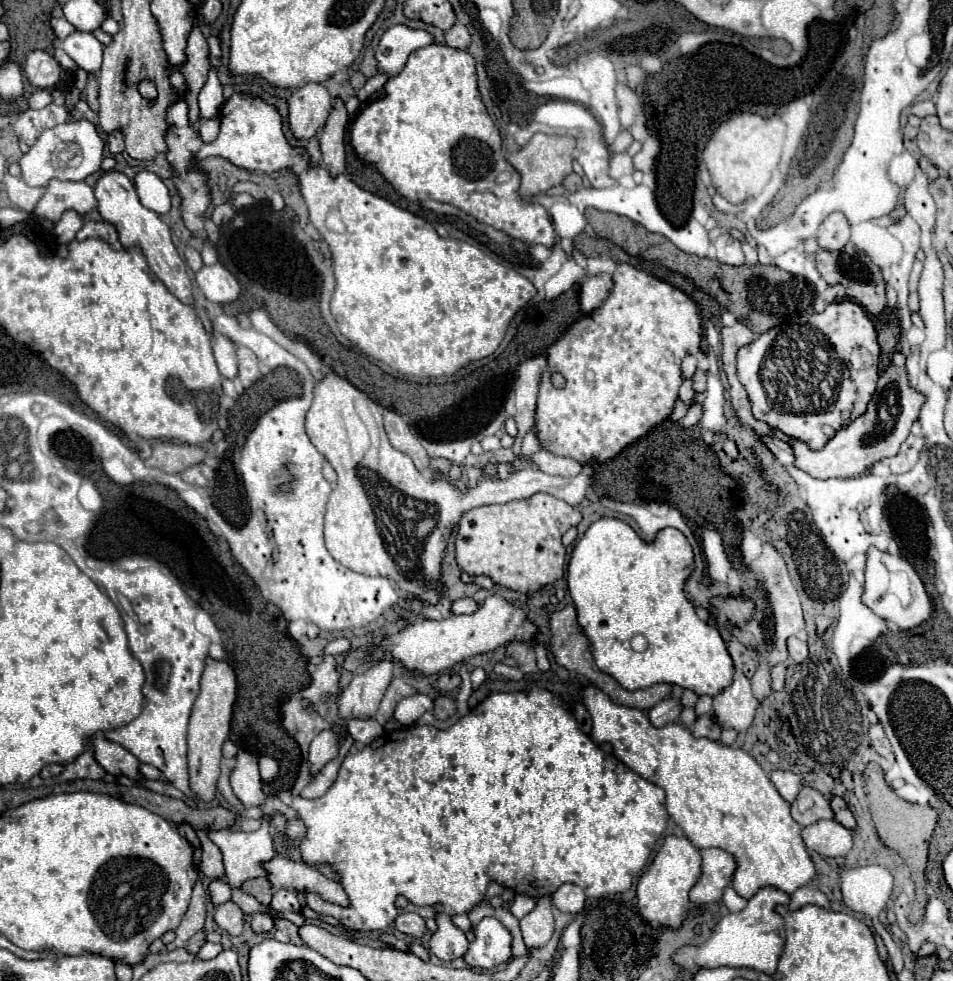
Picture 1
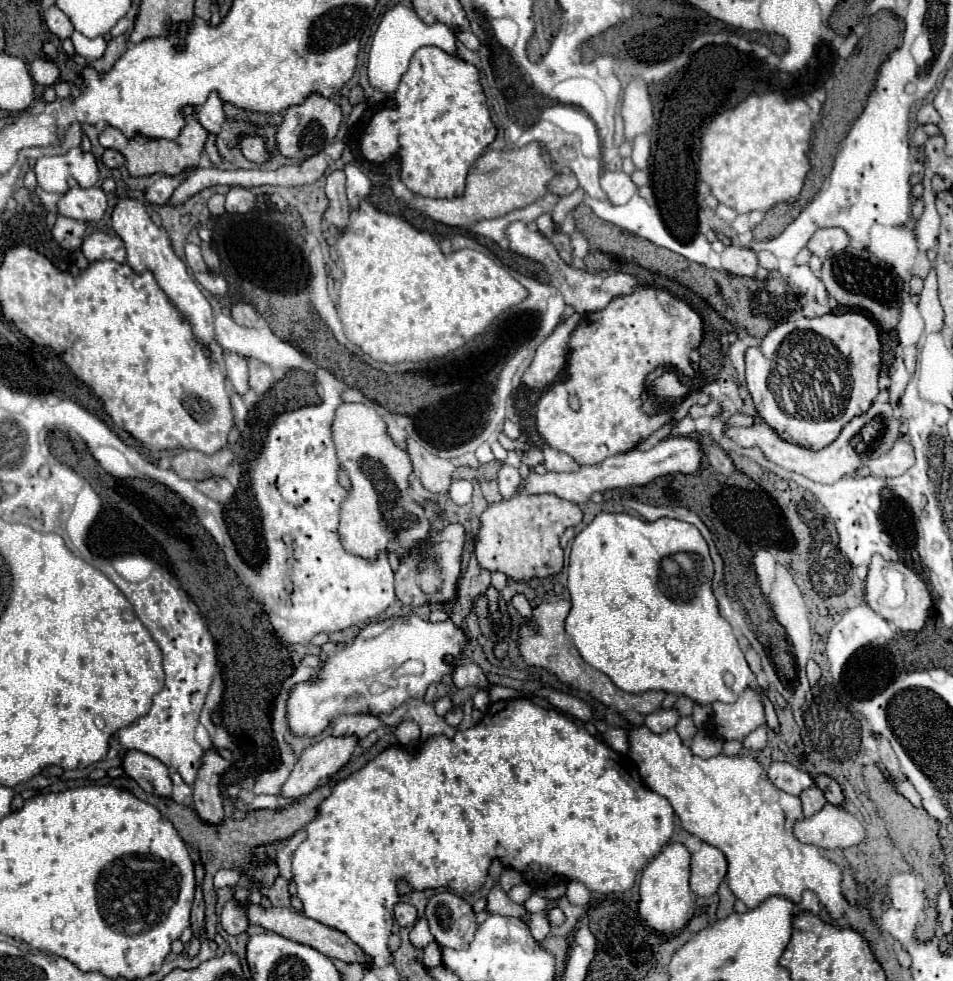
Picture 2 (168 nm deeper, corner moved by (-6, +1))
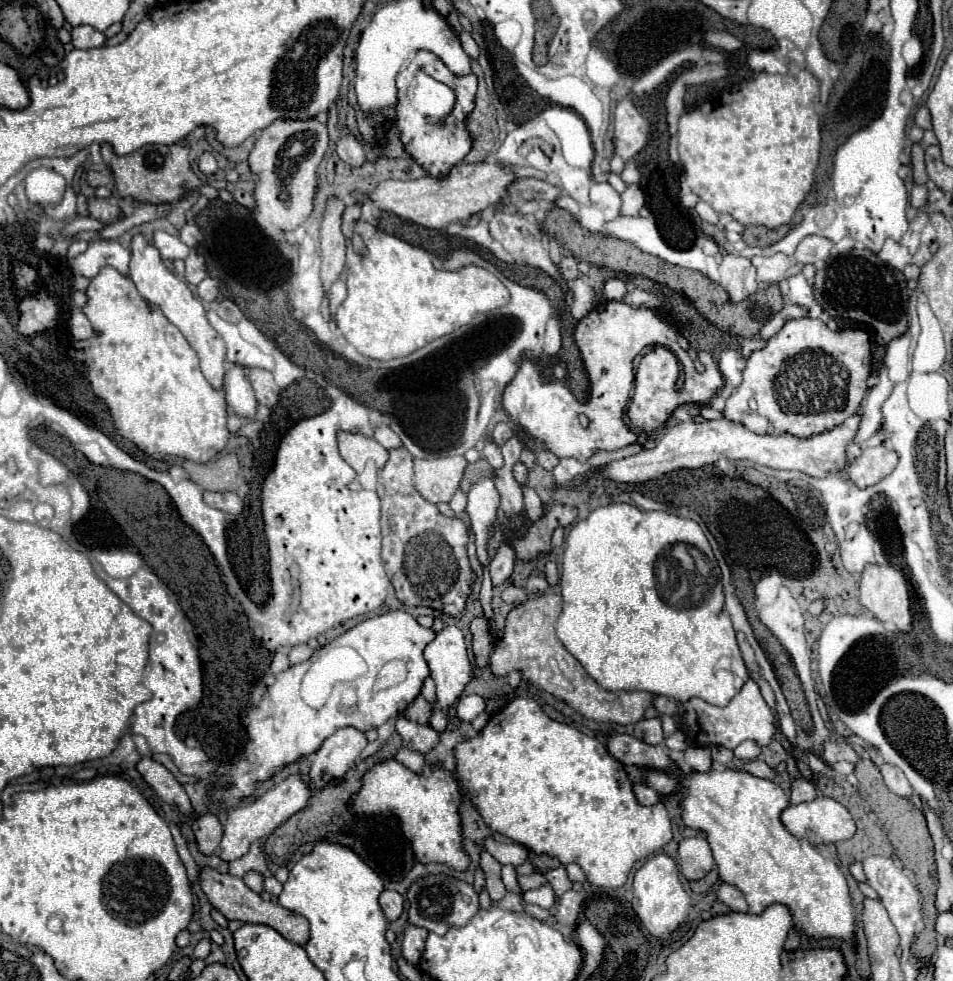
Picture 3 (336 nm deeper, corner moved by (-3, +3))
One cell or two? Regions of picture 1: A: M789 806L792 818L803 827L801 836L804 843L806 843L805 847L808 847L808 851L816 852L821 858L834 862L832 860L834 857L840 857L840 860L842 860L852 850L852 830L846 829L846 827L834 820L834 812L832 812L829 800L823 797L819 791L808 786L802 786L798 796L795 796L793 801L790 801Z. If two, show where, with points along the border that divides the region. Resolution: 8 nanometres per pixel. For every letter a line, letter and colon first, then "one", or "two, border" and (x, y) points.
A: two, border (833, 820), (822, 818), (803, 828)

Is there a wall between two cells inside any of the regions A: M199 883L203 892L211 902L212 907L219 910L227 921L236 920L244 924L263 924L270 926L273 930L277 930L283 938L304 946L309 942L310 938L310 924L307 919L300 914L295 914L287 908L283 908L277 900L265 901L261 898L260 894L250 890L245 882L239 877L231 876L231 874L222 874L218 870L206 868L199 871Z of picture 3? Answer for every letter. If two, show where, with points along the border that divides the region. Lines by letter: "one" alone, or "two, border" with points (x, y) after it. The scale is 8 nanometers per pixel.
A: one

